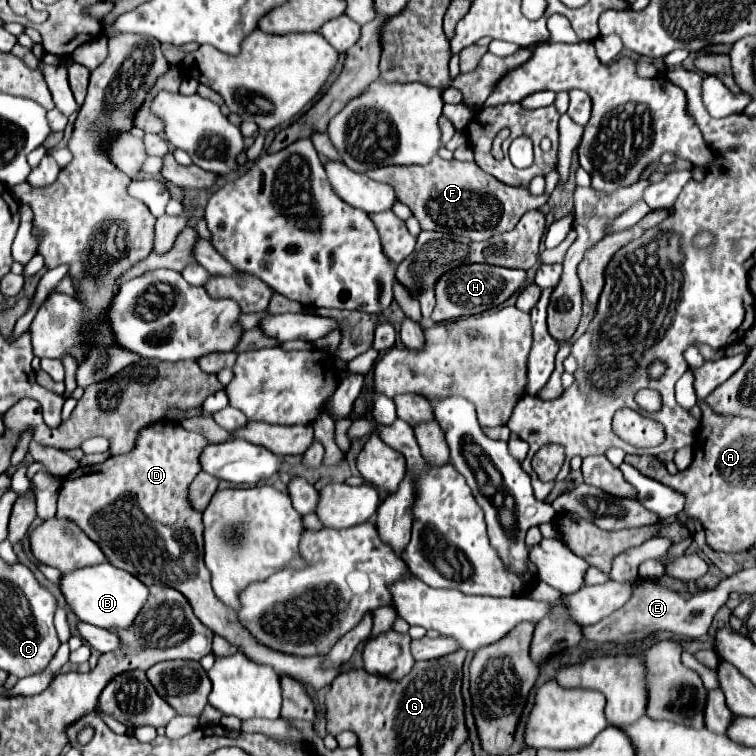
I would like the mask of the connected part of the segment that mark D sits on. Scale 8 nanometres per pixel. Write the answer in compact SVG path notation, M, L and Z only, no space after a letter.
M171 420L153 422L153 424L139 430L135 446L133 446L131 452L111 456L109 460L105 460L103 464L97 464L97 466L83 466L83 468L79 466L77 470L73 470L63 480L57 516L69 518L75 524L79 524L79 528L83 528L83 532L95 544L99 544L99 548L107 556L109 564L113 564L115 568L131 572L145 586L157 584L157 586L169 586L169 588L179 590L189 600L195 616L207 628L211 628L215 634L225 636L231 644L239 646L239 650L245 652L257 664L271 664L279 674L287 674L287 676L291 676L291 678L295 678L303 684L313 686L315 690L319 690L323 686L329 686L333 682L333 678L339 674L339 670L335 670L335 668L331 668L329 672L323 670L321 668L321 664L323 664L321 656L315 656L315 658L287 656L287 654L275 652L271 648L265 648L257 640L251 640L249 632L245 632L243 626L239 624L237 614L233 612L233 608L225 606L215 596L215 592L211 588L211 572L207 570L207 566L203 562L201 512L195 512L191 508L191 504L187 504L187 490L189 490L189 484L193 482L193 478L201 472L199 454L203 452L205 446L207 446L207 440L203 436L199 436L197 432L185 430L181 424L175 424Z

